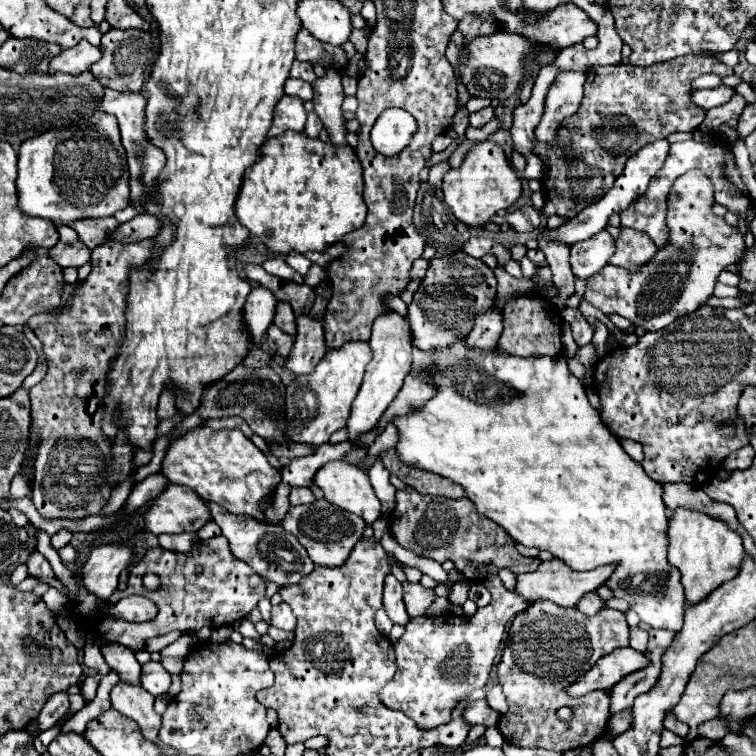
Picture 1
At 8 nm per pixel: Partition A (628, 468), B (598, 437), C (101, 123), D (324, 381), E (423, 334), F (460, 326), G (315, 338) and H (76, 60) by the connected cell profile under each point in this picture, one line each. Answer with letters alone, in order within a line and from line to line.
A B
C
D
E F
G
H

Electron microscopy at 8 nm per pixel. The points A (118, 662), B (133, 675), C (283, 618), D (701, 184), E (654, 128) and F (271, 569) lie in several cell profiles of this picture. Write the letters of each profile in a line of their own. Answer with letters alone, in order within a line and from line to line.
A B
C
D
E
F

